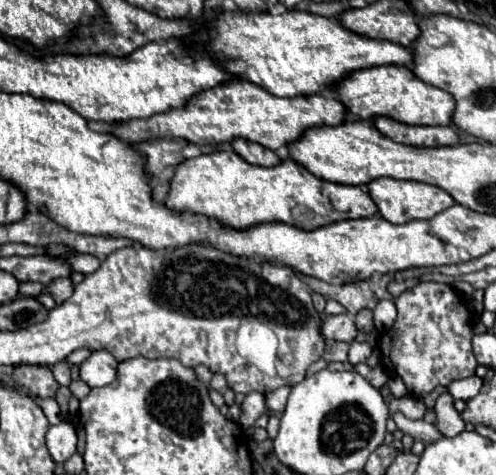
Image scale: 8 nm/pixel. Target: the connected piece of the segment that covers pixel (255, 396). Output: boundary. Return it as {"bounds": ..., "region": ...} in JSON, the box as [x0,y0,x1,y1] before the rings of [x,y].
{"bounds":[239,391,267,429],"region":[[[257,391],[249,393],[249,395],[245,397],[245,401],[241,403],[241,417],[239,417],[241,427],[243,427],[243,429],[253,427],[255,421],[259,419],[259,415],[263,415],[265,411],[267,411],[267,407],[265,407],[265,397],[263,397],[263,393],[257,393]]]}

